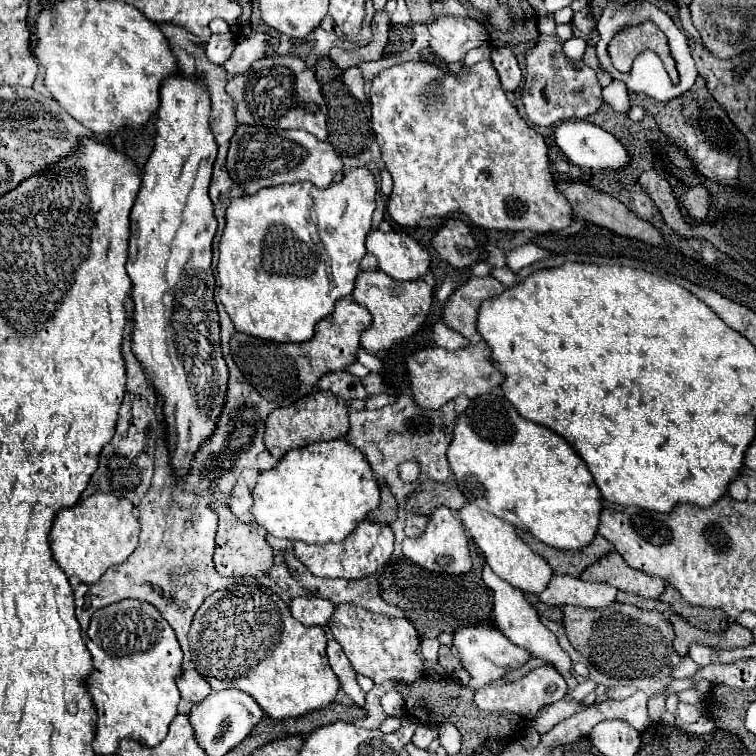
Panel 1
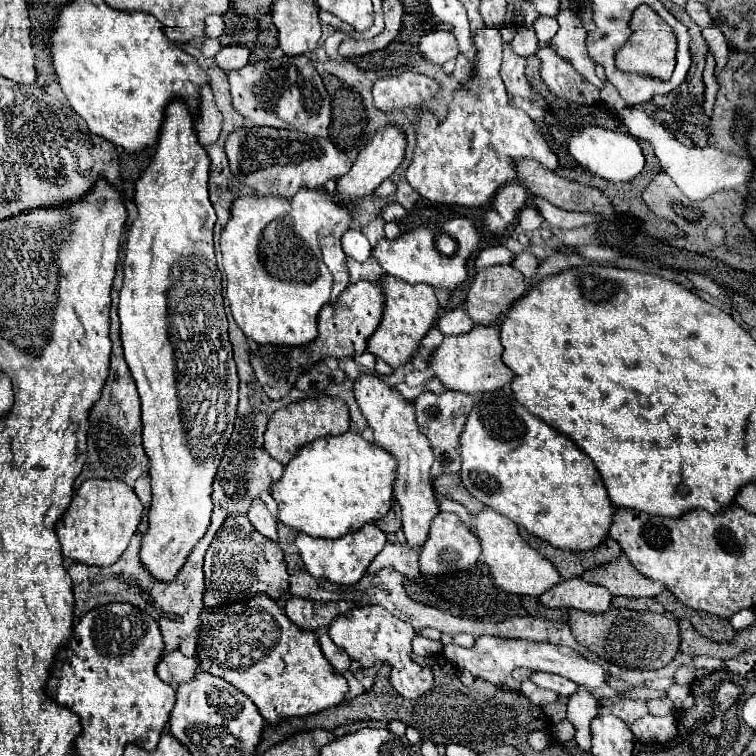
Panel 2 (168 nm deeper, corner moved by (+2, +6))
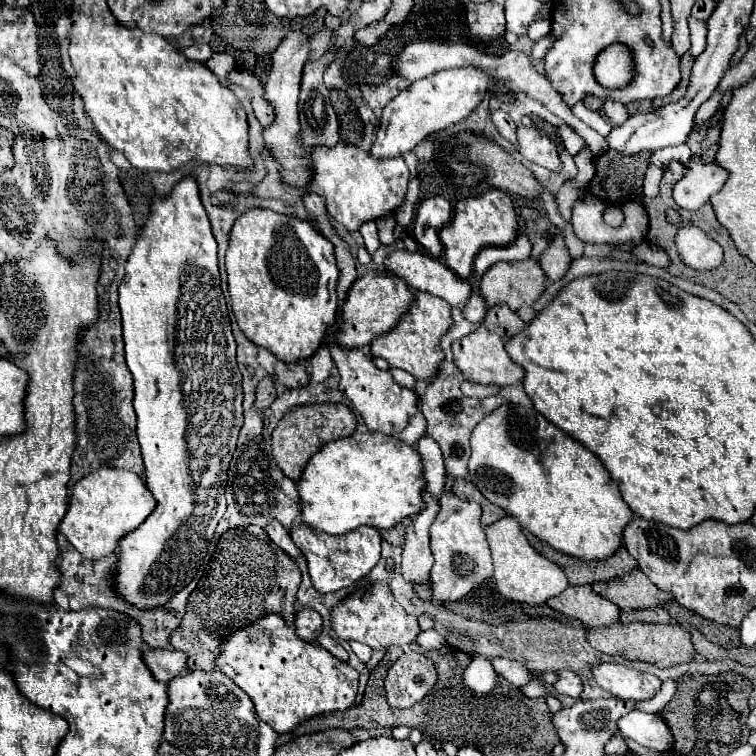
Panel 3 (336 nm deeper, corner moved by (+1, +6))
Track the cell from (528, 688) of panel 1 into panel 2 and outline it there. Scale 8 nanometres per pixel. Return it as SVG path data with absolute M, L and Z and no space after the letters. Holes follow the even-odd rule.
M533 672L529 676L529 680L539 686L539 688L547 688L547 690L553 690L561 696L569 696L577 690L577 684L575 682L569 682L567 678L559 676L559 674L549 674L549 672Z

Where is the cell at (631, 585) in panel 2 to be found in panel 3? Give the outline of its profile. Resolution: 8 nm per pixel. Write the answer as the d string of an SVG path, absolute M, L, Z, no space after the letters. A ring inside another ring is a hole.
M634 570L624 578L616 578L610 582L594 582L592 588L622 610L656 608L672 600L672 594L656 588L640 570Z

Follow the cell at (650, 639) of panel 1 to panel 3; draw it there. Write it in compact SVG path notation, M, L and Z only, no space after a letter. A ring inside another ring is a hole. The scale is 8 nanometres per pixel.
M632 622L632 624L612 624L606 628L590 628L586 634L588 642L602 654L610 656L624 656L628 660L642 660L656 664L658 668L670 668L676 664L684 664L694 660L696 650L690 642L690 632L674 626L674 624L642 624L642 622Z

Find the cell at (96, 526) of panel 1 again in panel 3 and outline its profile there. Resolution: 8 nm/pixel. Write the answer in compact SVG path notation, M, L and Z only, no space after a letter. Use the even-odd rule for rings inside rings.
M98 468L74 484L68 500L68 512L60 524L60 532L84 558L104 558L108 554L114 554L120 538L138 528L154 508L156 500L148 492L142 476L130 470Z

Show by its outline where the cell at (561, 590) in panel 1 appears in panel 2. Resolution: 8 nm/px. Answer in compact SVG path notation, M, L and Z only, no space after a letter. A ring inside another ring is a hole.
M583 578L561 580L539 596L547 608L579 608L585 612L605 612L611 606L611 594L603 586L593 586Z

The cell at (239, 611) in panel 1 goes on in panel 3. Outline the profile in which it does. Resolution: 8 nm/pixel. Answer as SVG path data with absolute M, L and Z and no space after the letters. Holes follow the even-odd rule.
M270 614L248 628L234 632L220 646L222 654L216 666L234 680L254 702L256 714L278 734L292 732L300 722L324 714L346 710L354 704L358 690L358 672L334 658L318 644L300 640L292 626L278 614Z

